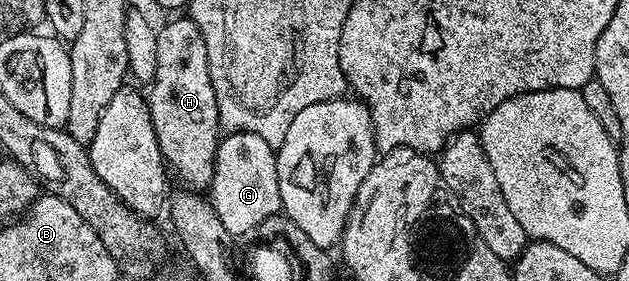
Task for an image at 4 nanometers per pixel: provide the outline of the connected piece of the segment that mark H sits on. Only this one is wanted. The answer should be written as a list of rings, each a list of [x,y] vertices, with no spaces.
[[[187,16],[176,18],[173,22],[168,22],[163,27],[162,25],[157,29],[156,39],[158,40],[158,68],[154,80],[150,84],[152,91],[147,91],[146,97],[148,99],[148,111],[152,117],[154,124],[154,136],[158,136],[158,148],[160,154],[164,158],[165,163],[170,167],[171,173],[181,178],[183,185],[187,189],[197,192],[204,192],[212,185],[212,177],[214,176],[214,160],[216,159],[216,150],[220,147],[220,140],[222,131],[220,128],[220,117],[218,116],[218,100],[214,96],[214,84],[210,84],[210,60],[206,60],[206,40],[202,40],[202,32],[198,28],[198,24],[194,24],[194,20]]]

